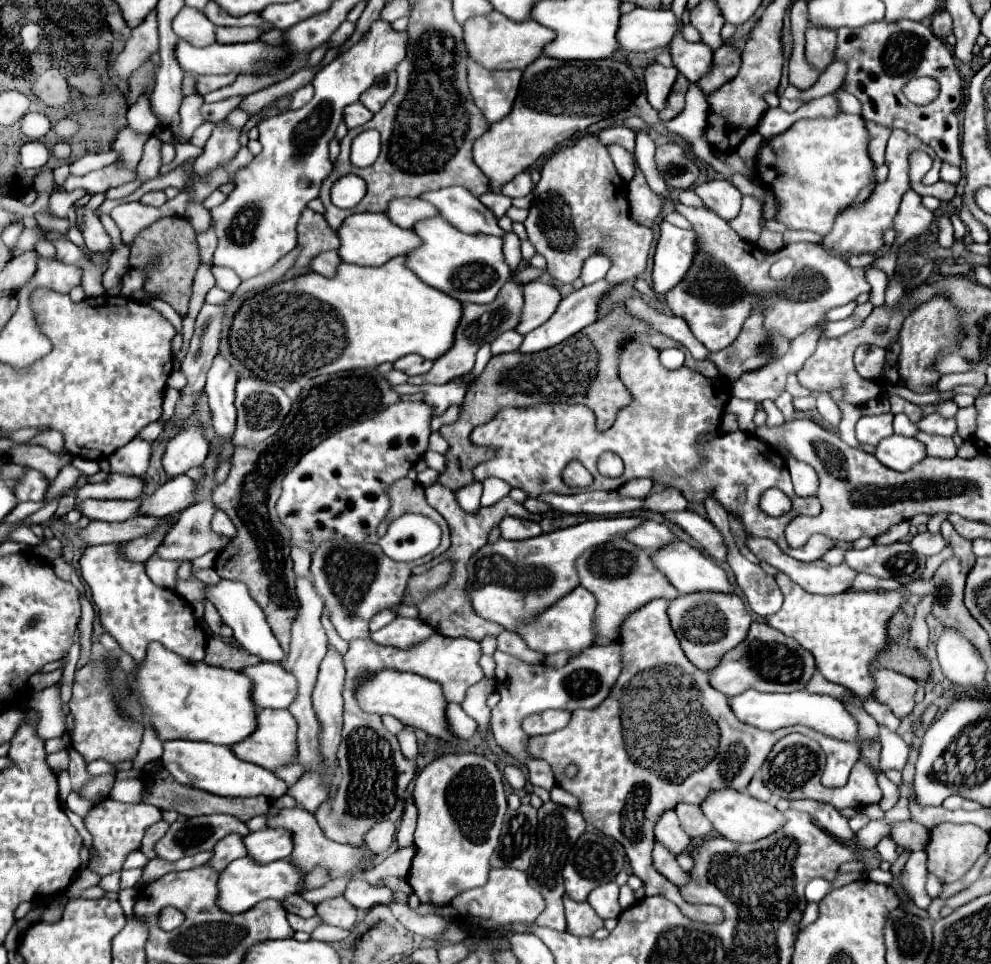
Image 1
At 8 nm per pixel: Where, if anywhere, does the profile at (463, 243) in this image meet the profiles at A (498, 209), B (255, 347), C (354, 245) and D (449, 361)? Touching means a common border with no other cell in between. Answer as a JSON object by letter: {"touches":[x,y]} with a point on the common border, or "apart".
{"A":"apart","B":{"touches":[430,285]},"C":{"touches":[419,238]},"D":{"touches":[492,300]}}

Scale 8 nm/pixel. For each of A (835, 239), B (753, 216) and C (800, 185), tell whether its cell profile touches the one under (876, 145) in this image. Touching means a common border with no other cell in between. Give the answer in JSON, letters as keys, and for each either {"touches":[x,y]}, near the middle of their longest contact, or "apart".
{"A":{"touches":[886,146]},"B":"apart","C":{"touches":[868,145]}}

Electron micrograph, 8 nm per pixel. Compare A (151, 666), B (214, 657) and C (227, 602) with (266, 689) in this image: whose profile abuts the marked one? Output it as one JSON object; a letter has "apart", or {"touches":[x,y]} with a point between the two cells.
{"A":{"touches":[251,689]},"B":{"touches":[250,666]},"C":{"touches":[271,661]}}

